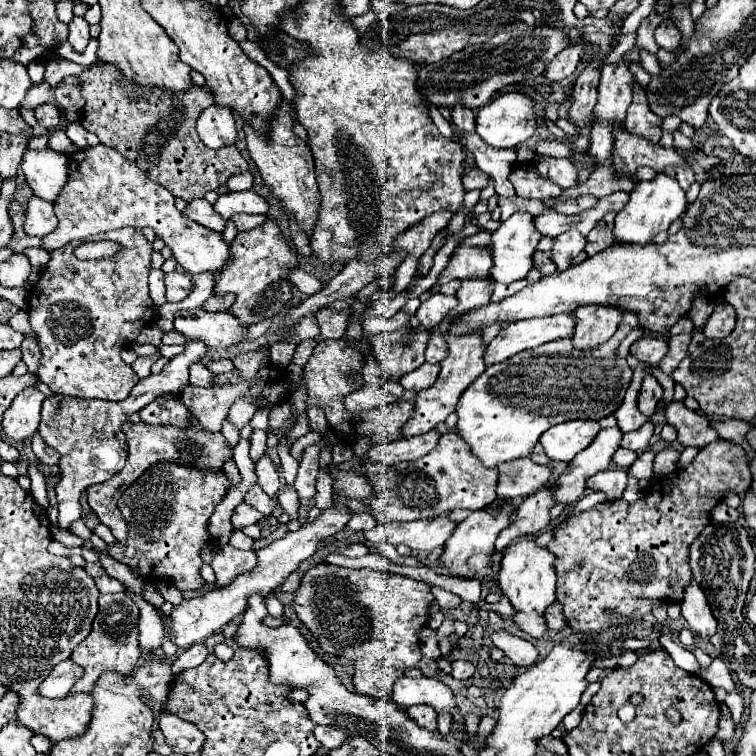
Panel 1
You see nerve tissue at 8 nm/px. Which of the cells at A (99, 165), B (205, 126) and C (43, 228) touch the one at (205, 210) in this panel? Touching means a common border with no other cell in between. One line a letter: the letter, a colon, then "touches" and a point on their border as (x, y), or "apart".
A: touches (201, 224)
B: apart
C: apart

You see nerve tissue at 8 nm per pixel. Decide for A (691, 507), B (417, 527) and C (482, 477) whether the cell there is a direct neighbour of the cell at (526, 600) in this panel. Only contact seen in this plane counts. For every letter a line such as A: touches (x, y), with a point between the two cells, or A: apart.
A: touches (554, 570)
B: apart
C: apart

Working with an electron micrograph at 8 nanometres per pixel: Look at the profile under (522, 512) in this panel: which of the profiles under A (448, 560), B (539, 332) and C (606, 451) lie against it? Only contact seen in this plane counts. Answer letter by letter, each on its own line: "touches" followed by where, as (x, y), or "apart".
A: touches (502, 530)
B: apart
C: touches (552, 494)

